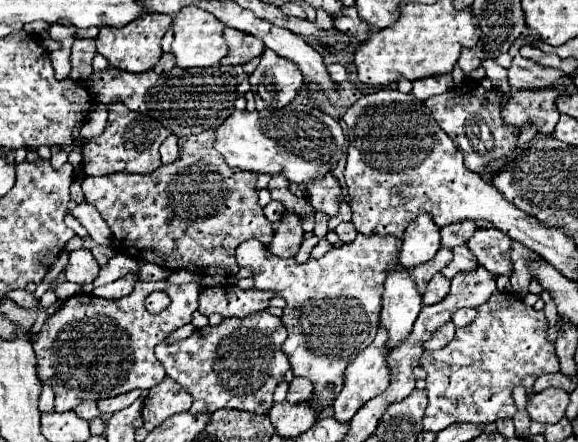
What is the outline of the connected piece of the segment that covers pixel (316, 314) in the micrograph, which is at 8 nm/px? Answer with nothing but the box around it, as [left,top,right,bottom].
[236,236,402,414]

